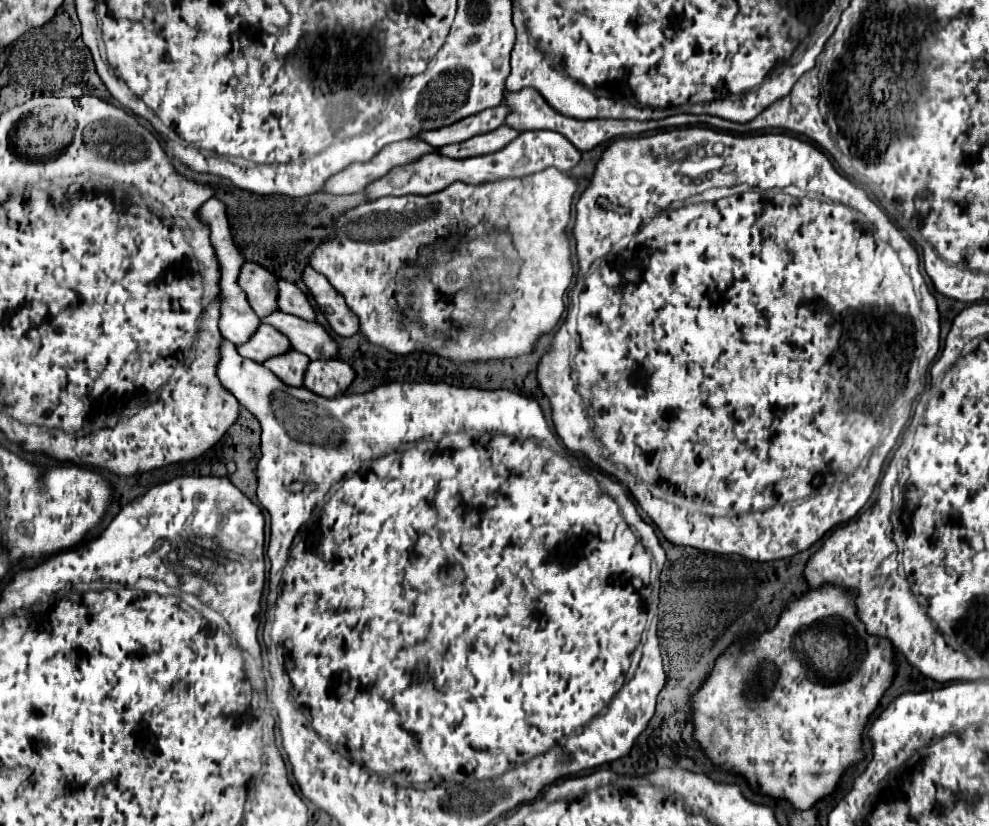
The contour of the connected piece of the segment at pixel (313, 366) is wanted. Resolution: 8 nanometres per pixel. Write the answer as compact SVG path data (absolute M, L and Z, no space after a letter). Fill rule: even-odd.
M316 359L310 361L304 373L304 387L316 395L336 397L354 379L354 369L338 359Z

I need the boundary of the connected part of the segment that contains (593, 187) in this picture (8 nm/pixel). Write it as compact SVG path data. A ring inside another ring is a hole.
M720 133L720 143L724 143L724 165L720 170L713 171L711 178L698 184L695 181L689 183L692 184L692 190L698 190L691 197L700 197L702 192L711 188L734 187L740 183L760 187L760 193L748 191L720 199L716 203L692 204L688 198L688 184L684 185L682 181L684 175L680 171L680 163L684 151L698 149L698 139L692 143L682 141L682 145L676 141L676 145L672 143L668 149L666 141L662 147L656 147L652 137L616 139L604 151L596 165L590 187L576 203L574 237L580 263L578 277L584 277L588 269L598 261L598 267L584 279L584 289L580 293L580 345L574 357L576 373L572 377L572 337L566 327L560 327L550 353L544 355L538 365L538 383L552 403L552 419L562 443L570 451L582 451L596 467L608 475L616 475L616 479L630 489L644 513L654 521L654 525L670 543L722 555L734 553L752 561L774 561L808 549L826 531L848 523L866 505L876 481L881 478L888 451L892 449L894 439L900 435L910 417L912 401L918 393L924 391L926 372L940 350L940 314L936 307L937 301L930 295L918 268L915 247L875 203L882 195L874 189L874 183L872 192L856 186L834 169L830 159L816 145L790 133ZM788 185L792 185L787 190L794 192L791 195L785 193ZM680 196L687 198L680 201ZM742 513L758 513L760 517L736 517Z

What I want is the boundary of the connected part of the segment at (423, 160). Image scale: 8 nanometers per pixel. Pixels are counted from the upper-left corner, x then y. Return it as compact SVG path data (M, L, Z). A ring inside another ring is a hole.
M528 131L528 133L520 133L514 141L508 143L508 147L504 147L496 153L480 155L480 157L448 159L448 157L442 157L436 153L428 153L428 157L420 157L420 161L400 165L400 167L392 169L390 173L386 173L384 177L372 181L370 185L366 185L364 195L368 201L376 201L384 195L410 195L410 193L430 195L430 193L444 189L446 185L450 185L454 181L478 185L478 183L496 181L502 177L530 175L530 173L542 171L546 167L556 167L558 171L570 171L578 161L580 161L580 151L564 135L552 133L552 131Z

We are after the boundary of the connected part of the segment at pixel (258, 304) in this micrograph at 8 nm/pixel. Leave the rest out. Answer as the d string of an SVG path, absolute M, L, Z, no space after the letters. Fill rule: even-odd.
M244 263L238 275L238 285L248 297L250 307L258 317L276 311L276 275L256 263Z

